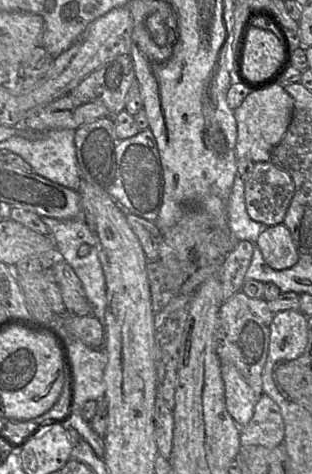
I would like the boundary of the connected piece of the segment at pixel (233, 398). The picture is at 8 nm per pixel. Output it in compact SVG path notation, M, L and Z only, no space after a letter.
M221 363L221 369L227 410L236 423L243 427L251 420L258 398L234 365Z

